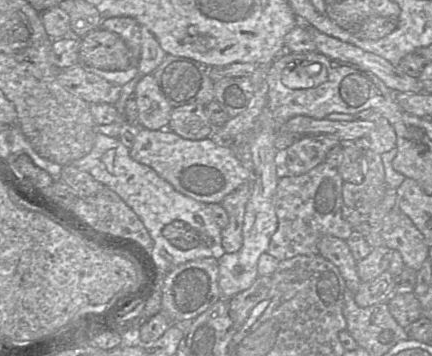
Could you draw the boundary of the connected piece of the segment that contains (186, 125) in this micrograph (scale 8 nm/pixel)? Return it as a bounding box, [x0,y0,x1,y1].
[167,104,215,141]

